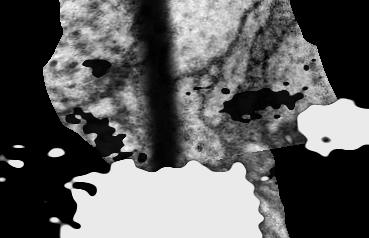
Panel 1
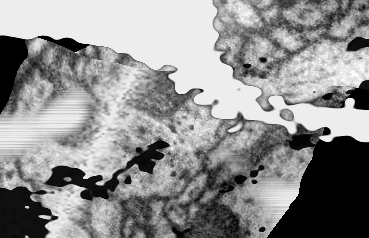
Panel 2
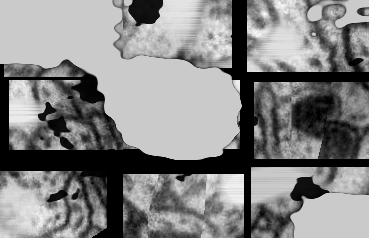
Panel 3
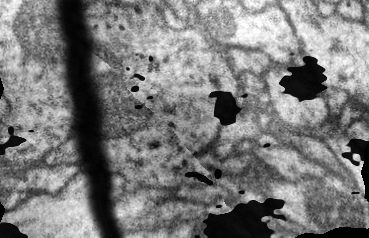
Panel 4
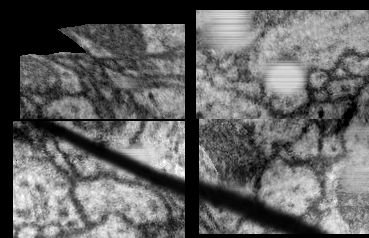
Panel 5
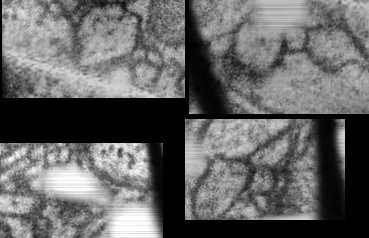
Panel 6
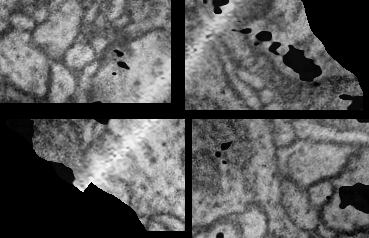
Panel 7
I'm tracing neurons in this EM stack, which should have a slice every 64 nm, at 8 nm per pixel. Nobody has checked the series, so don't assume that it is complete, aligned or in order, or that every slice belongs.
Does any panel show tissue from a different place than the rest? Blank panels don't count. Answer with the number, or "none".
3

